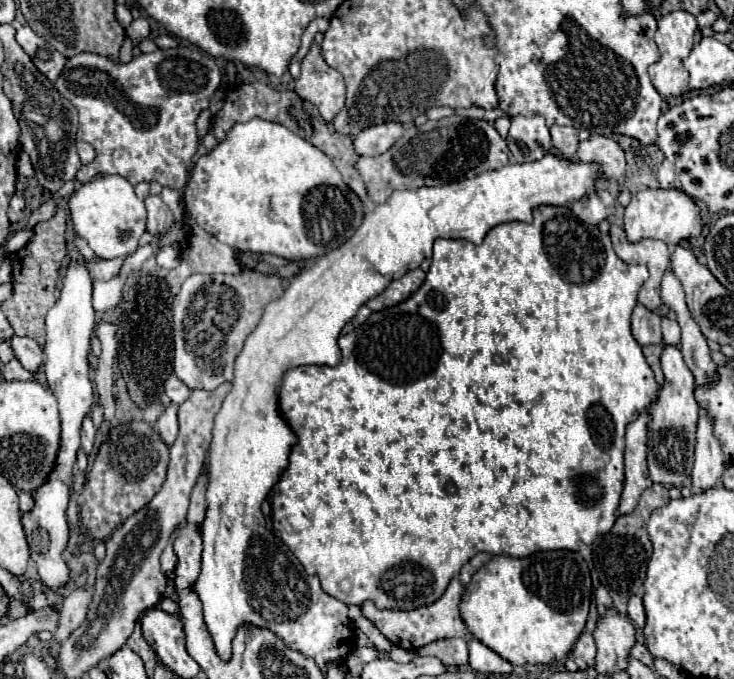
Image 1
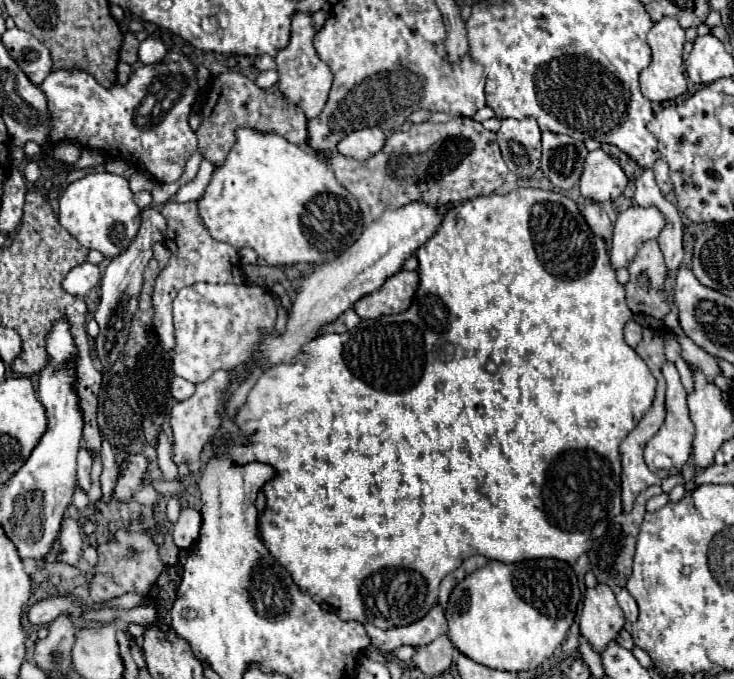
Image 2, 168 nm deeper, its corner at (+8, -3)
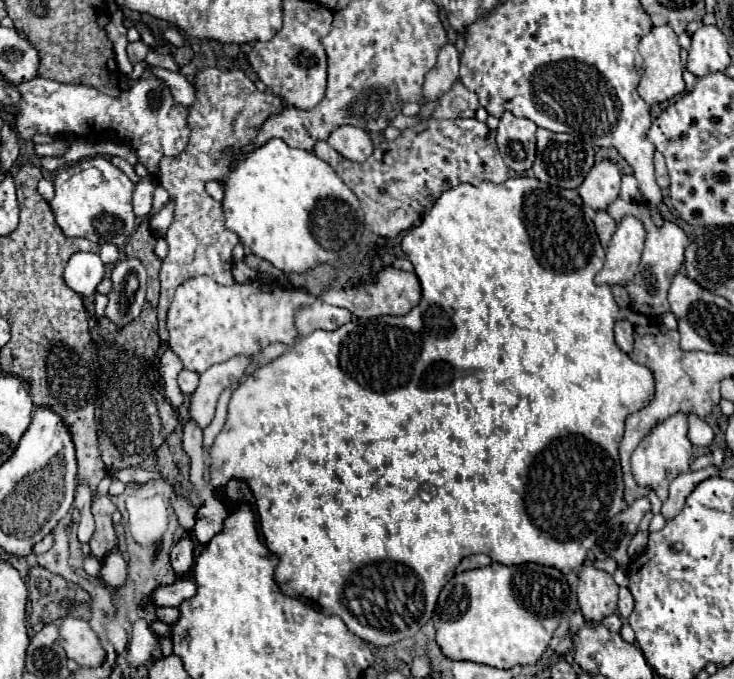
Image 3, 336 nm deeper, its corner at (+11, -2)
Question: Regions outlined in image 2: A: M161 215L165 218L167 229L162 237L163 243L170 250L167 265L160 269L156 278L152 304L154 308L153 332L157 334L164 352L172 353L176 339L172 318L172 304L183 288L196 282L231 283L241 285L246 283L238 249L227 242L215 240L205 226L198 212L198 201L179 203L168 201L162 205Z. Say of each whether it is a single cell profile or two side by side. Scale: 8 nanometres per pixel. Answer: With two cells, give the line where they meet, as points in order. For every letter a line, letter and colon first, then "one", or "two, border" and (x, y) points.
A: one

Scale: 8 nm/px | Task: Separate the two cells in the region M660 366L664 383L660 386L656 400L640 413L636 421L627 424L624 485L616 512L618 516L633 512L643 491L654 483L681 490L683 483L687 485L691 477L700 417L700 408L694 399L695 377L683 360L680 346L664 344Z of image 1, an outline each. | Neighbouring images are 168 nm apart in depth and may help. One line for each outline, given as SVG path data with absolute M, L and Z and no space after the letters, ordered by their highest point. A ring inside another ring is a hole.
M664 344L660 366L664 383L660 386L656 400L647 408L648 476L653 484L659 483L668 488L673 486L681 490L683 483L689 483L694 466L697 422L700 417L700 408L694 399L696 382L693 372L683 360L680 346Z
M648 410L627 424L624 448L624 485L616 514L628 515L635 510L643 491L653 485L647 463Z

